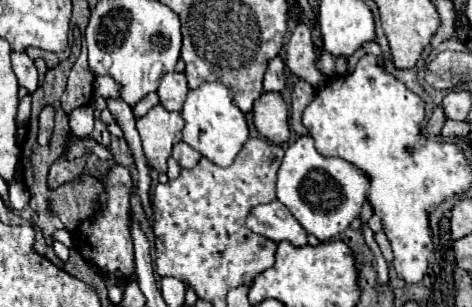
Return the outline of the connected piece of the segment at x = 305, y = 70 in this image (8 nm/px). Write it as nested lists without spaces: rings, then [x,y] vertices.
[[[298,24],[290,36],[286,48],[286,66],[300,78],[308,80],[314,88],[322,86],[326,76],[322,76],[314,68],[314,46],[312,46],[312,30],[308,24]]]

